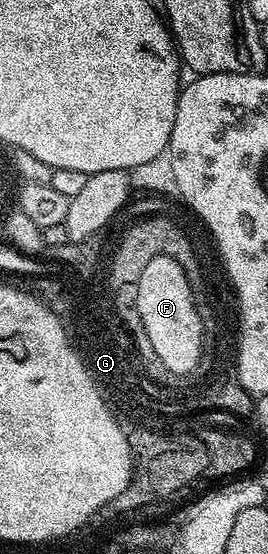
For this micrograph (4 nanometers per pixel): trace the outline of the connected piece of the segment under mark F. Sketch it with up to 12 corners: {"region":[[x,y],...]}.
{"region":[[172,257],[140,276],[140,321],[173,371],[198,359],[189,279]]}

